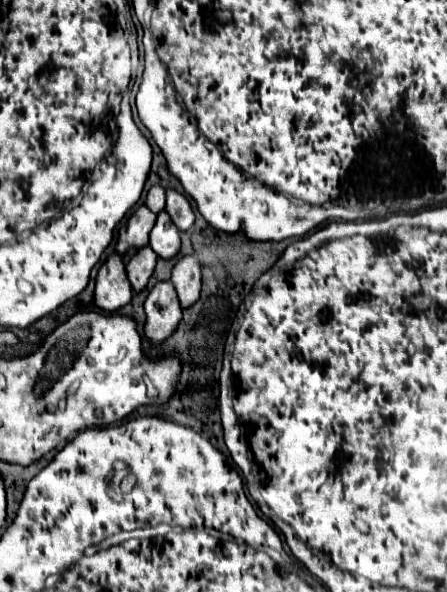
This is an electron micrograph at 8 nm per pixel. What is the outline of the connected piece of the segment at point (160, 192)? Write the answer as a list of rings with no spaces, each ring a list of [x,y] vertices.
[[[152,187],[148,191],[146,205],[148,205],[148,209],[152,209],[158,215],[164,209],[164,189],[162,187]]]

